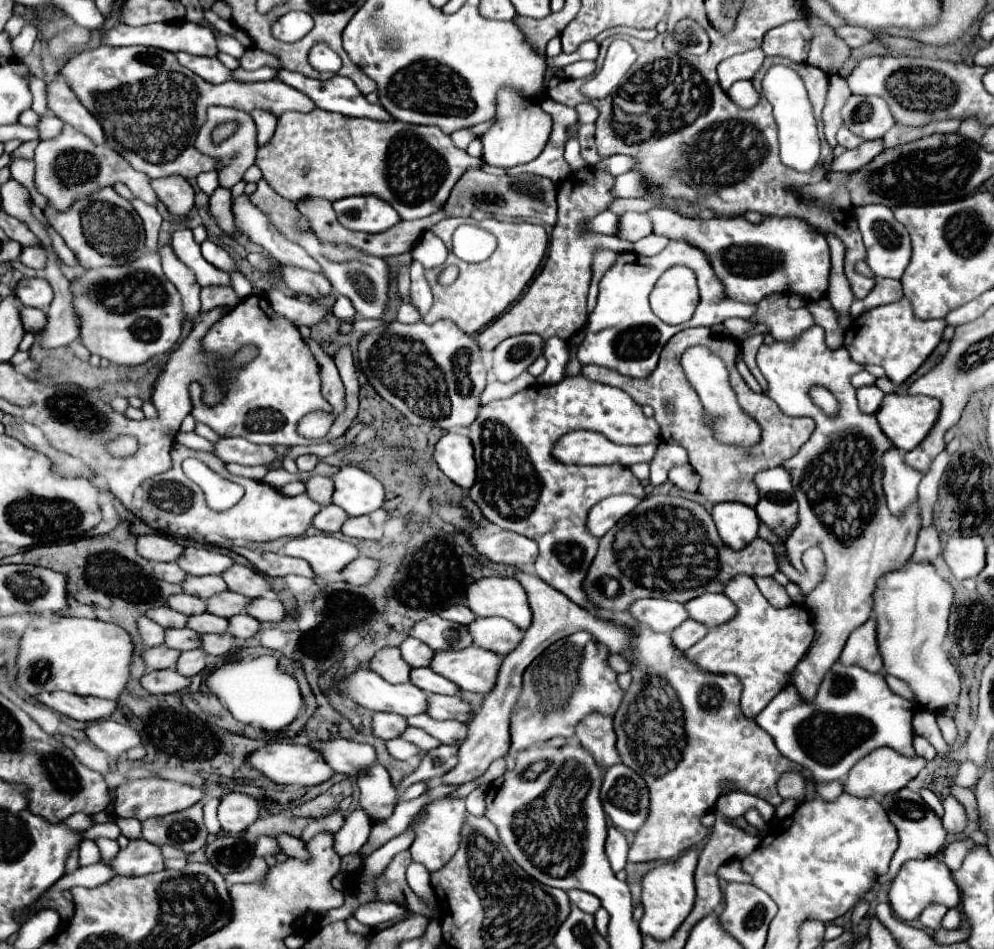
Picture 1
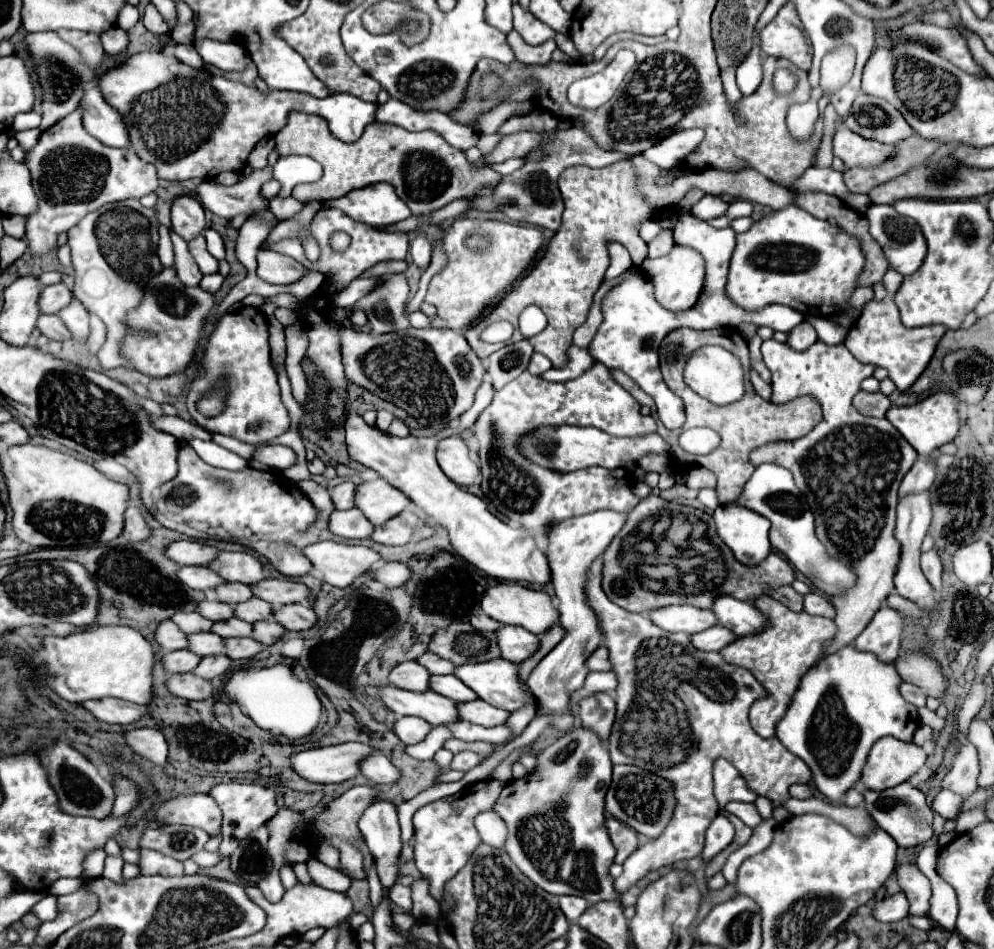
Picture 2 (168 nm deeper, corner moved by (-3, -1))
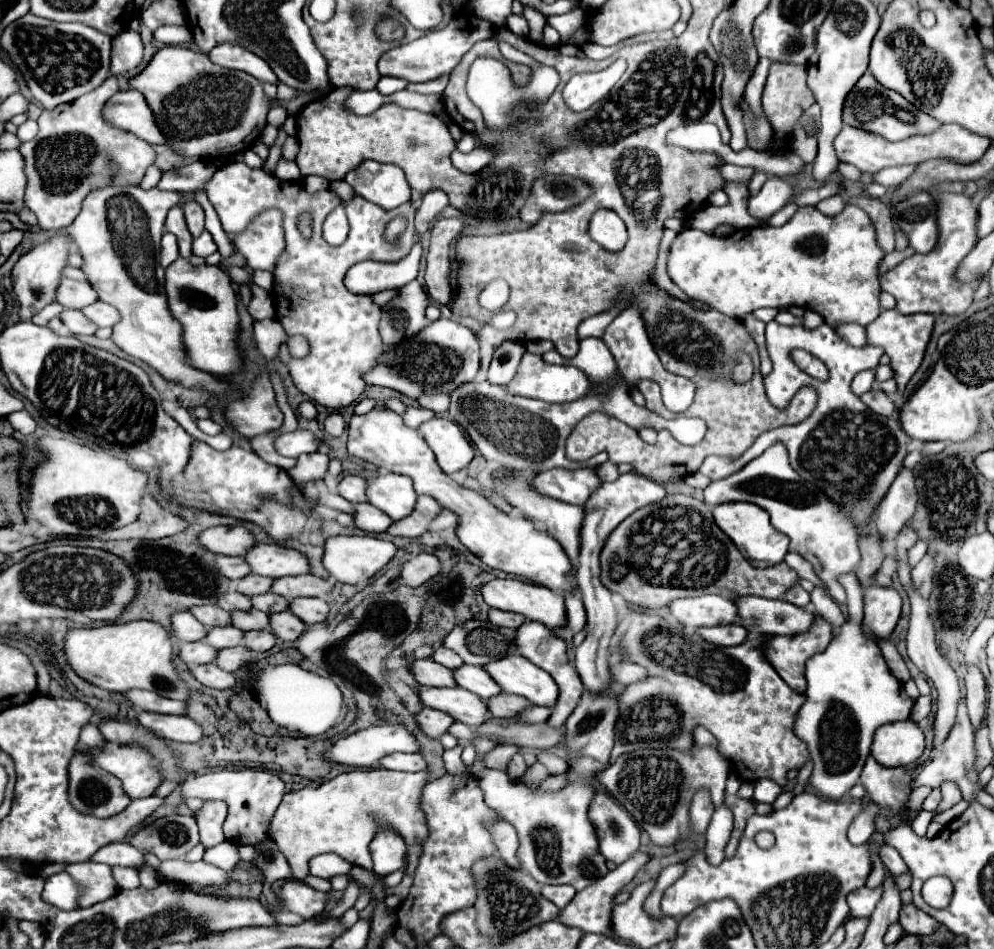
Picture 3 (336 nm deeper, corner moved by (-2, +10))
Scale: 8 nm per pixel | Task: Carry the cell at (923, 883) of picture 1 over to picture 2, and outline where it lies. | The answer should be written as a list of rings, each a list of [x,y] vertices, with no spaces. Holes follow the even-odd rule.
[[[903,892],[875,902],[875,908],[871,910],[871,916],[879,922],[897,922],[903,920],[907,914],[909,914],[909,906]]]

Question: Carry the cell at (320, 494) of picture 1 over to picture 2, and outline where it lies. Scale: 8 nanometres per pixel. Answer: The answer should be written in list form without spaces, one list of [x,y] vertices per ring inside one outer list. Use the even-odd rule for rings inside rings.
[[[351,480],[343,482],[343,484],[337,484],[331,492],[331,500],[335,504],[337,510],[349,510],[355,506],[355,484]]]

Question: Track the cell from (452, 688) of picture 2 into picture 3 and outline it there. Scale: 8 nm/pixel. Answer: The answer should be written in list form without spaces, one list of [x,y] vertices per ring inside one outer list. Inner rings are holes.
[[[462,665],[458,669],[454,669],[454,681],[476,693],[482,699],[490,699],[492,695],[500,693],[500,687],[488,677],[488,673],[482,667],[474,667],[474,665]]]

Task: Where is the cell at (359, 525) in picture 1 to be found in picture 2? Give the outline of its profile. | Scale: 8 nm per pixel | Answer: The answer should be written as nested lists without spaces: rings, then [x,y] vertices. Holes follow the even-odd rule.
[[[405,510],[403,514],[391,518],[387,526],[377,526],[375,534],[371,534],[373,542],[389,544],[389,546],[401,546],[411,540],[411,534],[419,522],[419,516],[411,510]]]

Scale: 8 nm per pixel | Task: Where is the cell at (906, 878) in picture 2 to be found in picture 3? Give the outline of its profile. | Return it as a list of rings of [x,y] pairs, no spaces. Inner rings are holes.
[[[884,845],[884,847],[882,847],[880,859],[882,859],[882,863],[888,867],[888,871],[890,871],[894,877],[900,877],[902,873],[908,873],[908,871],[910,871],[910,869],[906,867],[904,859],[898,855],[898,851],[896,851],[894,847],[890,847],[890,845]]]

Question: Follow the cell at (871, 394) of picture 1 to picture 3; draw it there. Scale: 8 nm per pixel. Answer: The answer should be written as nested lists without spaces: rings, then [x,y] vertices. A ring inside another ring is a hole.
[[[882,389],[866,391],[866,395],[860,395],[860,399],[864,405],[868,405],[878,415],[892,415],[894,413],[894,401]]]

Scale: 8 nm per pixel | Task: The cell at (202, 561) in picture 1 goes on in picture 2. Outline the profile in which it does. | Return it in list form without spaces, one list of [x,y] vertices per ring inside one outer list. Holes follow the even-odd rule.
[[[221,552],[219,558],[211,566],[227,582],[257,584],[257,582],[265,580],[261,562],[255,556],[251,556],[249,552]]]

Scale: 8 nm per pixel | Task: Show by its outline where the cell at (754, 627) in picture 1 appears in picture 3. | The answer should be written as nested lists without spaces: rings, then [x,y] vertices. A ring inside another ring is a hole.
[[[816,611],[812,613],[814,613],[814,623],[810,631],[802,635],[768,637],[762,647],[764,657],[796,693],[806,691],[806,679],[804,679],[806,659],[816,655],[818,651],[822,653],[832,641],[832,625],[820,613]]]

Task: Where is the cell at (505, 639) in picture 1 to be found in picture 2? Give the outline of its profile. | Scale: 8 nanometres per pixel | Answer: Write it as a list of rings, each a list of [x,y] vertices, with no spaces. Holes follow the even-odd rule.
[[[503,626],[503,630],[497,632],[501,656],[509,662],[521,664],[523,660],[531,658],[539,650],[539,636],[531,634],[529,630],[523,630],[521,626]]]

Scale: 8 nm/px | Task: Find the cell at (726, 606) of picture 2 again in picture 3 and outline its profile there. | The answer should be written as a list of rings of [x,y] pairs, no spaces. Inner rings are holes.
[[[738,597],[738,619],[750,635],[792,635],[808,631],[814,615],[784,599],[764,597]]]

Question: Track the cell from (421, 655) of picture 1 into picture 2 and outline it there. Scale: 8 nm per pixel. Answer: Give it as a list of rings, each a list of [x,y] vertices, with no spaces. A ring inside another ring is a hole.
[[[427,652],[423,654],[419,660],[417,660],[421,666],[425,666],[429,670],[429,674],[453,674],[455,670],[455,664],[445,660],[445,658],[439,658],[437,654],[433,652]]]

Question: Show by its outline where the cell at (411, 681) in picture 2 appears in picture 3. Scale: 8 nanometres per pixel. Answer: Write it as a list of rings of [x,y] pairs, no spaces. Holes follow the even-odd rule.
[[[418,659],[418,663],[414,663],[414,667],[410,671],[414,671],[414,677],[418,679],[420,685],[426,685],[426,687],[454,687],[454,685],[444,685],[444,683],[454,683],[452,669],[446,669],[438,663],[434,663],[432,659]]]

